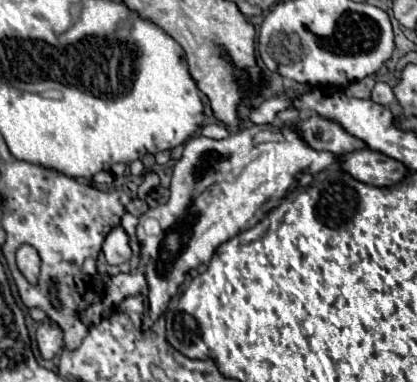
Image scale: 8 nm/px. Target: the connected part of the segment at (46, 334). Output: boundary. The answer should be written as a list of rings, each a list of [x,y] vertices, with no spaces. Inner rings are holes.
[[[41,323],[37,329],[37,345],[45,359],[51,359],[63,349],[63,329],[55,323]]]

